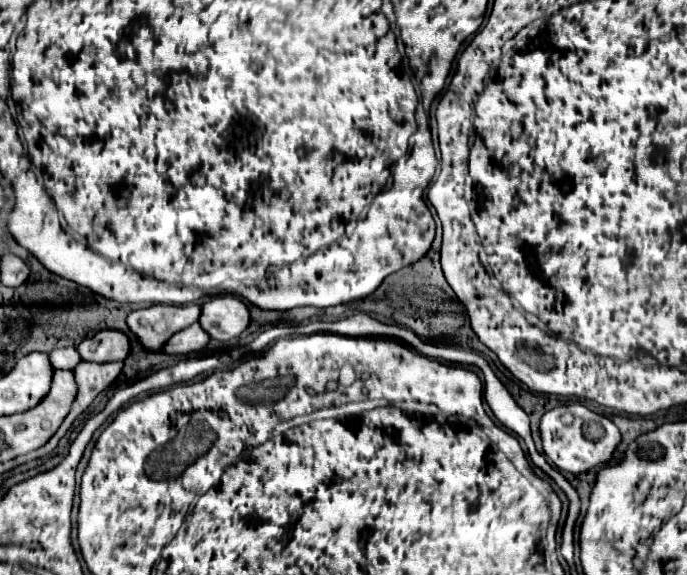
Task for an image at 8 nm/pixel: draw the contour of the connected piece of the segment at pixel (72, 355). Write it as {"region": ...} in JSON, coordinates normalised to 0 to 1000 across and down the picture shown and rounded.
{"region":[[[89,605],[89,609],[77,609],[71,616],[74,623],[74,633],[77,640],[95,640],[95,643],[106,643],[115,630],[118,630],[118,619],[109,605]]]}

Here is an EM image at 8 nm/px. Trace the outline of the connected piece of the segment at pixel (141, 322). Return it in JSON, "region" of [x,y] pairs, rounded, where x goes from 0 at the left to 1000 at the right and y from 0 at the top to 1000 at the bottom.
{"region":[[[226,529],[191,543],[185,563],[191,577],[199,581],[199,588],[211,605],[231,612],[252,581],[284,563],[287,550],[293,550],[293,529],[272,529],[272,532]]]}

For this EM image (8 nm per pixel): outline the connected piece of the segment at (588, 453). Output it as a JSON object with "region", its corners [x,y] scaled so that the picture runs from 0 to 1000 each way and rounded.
{"region":[[[849,703],[811,706],[787,727],[790,786],[796,800],[822,821],[854,821],[866,810],[886,807],[904,772],[904,748],[878,720],[857,713]]]}

